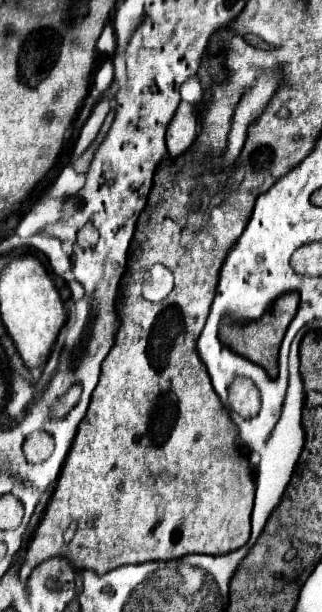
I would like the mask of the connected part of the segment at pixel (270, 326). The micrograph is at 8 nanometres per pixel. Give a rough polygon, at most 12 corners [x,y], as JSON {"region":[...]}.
{"region":[[286,292],[258,320],[224,318],[220,340],[278,376],[278,348],[296,316]]}

